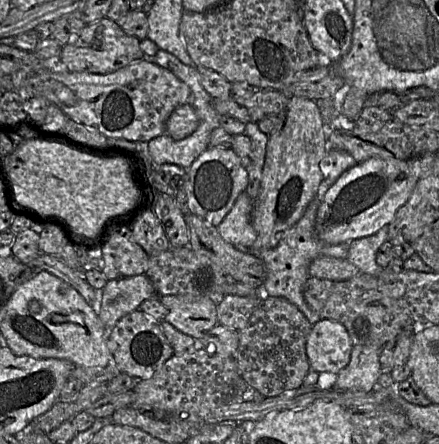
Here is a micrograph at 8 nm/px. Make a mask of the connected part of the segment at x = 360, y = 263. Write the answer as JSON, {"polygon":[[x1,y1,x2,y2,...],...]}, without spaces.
{"polygon":[[382,227,373,235,349,242,347,260,355,265,361,273,378,276,384,269,376,262,378,248,388,240,388,228]]}

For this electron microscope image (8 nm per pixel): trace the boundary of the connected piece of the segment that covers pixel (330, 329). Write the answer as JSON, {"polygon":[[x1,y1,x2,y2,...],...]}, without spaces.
{"polygon":[[321,319,312,325,307,337,306,354,310,369,318,373,327,373,329,378,338,374,350,362,353,344,346,327,337,321]]}

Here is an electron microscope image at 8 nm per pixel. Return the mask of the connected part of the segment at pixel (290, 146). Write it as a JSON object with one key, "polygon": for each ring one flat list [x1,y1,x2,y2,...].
{"polygon":[[301,96,290,97,285,111,280,115,280,125,269,134,260,192,253,201,251,220,257,232,257,241,256,248,252,252,258,253,261,250,274,248,280,240,280,235,302,217,324,180,320,163,330,149,325,136,325,122,316,101]]}

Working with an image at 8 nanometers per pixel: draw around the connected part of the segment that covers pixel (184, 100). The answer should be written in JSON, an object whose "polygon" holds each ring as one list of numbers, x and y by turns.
{"polygon":[[135,61,107,74,34,72,26,97,39,96,59,107,68,118,97,128,108,138,148,142,165,133,166,121,178,106,189,103,190,88,155,62]]}

